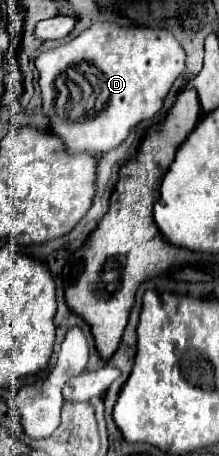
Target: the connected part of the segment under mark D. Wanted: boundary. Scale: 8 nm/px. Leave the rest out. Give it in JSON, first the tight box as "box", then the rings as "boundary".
{"box":[35,22,185,156],"boundary":[[[95,22],[71,42],[39,54],[35,68],[39,70],[43,112],[49,118],[51,130],[63,140],[65,150],[99,156],[119,146],[135,124],[153,118],[163,108],[171,84],[185,68],[185,52],[169,30],[143,26],[123,28],[111,22]]]}

